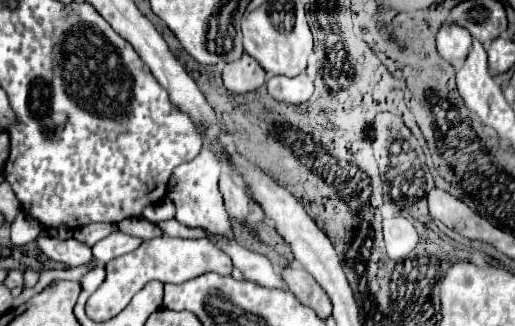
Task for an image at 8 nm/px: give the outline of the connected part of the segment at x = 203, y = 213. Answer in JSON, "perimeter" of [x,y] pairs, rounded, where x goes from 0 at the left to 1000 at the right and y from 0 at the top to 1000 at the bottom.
{"perimeter":[[[392,451],[388,475],[377,494],[342,512],[342,525],[334,531],[330,561],[326,561],[326,604],[342,629],[342,672],[350,684],[357,684],[365,696],[396,696],[400,709],[408,709],[416,721],[447,721],[450,715],[450,684],[447,684],[443,653],[435,647],[431,604],[423,586],[427,518],[431,512],[419,500],[412,463],[400,451]]]}

